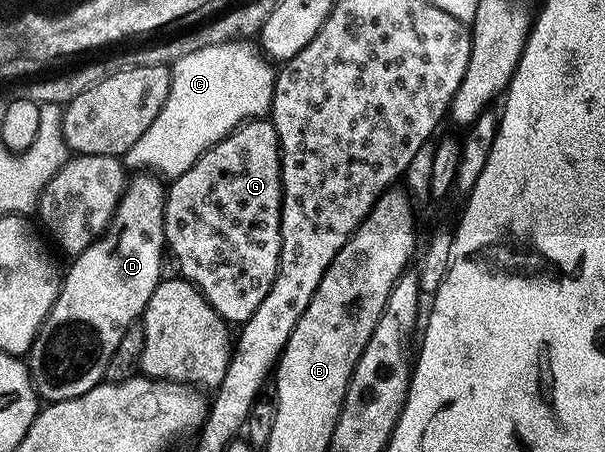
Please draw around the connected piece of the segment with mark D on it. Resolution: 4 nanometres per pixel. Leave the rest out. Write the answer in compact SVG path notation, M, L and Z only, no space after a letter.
M141 171L136 175L128 178L127 184L121 198L117 204L117 210L113 213L113 217L109 220L109 225L105 232L97 238L96 241L91 242L87 248L77 257L72 258L69 273L64 274L61 290L55 299L55 303L51 307L51 311L47 315L47 319L43 319L43 323L39 327L39 331L35 335L35 339L31 343L27 354L27 368L29 376L33 379L33 390L37 392L38 398L42 402L52 403L55 401L66 401L67 399L75 399L79 395L83 395L87 391L91 391L95 386L102 384L105 376L105 368L107 367L107 359L111 359L111 351L115 351L115 347L119 347L119 339L123 339L123 335L127 331L127 327L131 327L144 314L147 307L147 299L151 299L151 295L161 284L163 274L161 274L161 253L166 252L165 248L165 195L167 192L166 186L163 184L160 176L154 175L149 171Z

